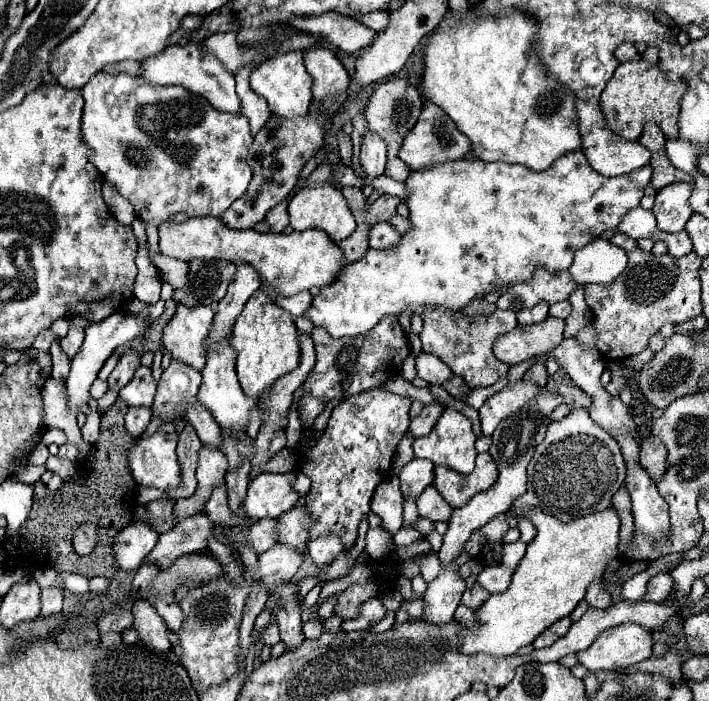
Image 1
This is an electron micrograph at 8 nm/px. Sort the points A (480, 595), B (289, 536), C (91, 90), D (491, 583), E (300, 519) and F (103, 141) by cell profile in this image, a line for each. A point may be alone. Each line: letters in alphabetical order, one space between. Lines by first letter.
A
B E
C F
D

